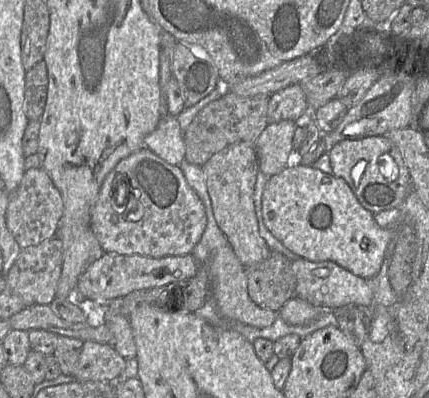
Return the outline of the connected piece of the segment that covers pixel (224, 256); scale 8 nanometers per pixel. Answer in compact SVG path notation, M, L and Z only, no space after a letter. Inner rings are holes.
M229 244L219 248L211 258L209 267L210 294L221 316L256 328L272 325L277 313L256 305L248 295L246 268Z

